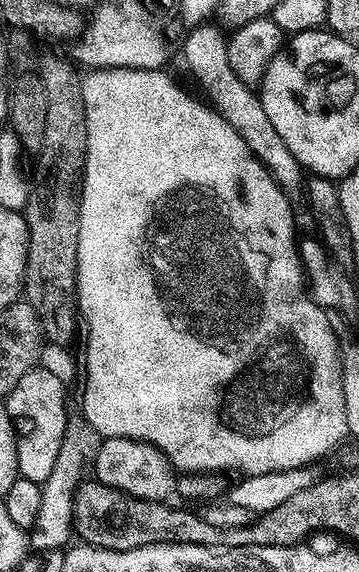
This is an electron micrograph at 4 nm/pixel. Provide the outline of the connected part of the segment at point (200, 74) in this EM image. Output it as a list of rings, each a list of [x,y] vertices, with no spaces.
[[[200,25],[187,32],[181,39],[181,51],[183,47],[183,59],[191,70],[194,79],[201,84],[202,89],[207,92],[206,98],[210,106],[219,113],[227,124],[233,127],[234,131],[245,141],[247,147],[254,153],[255,159],[270,173],[274,181],[282,189],[284,195],[295,201],[302,196],[305,183],[305,172],[300,163],[289,149],[285,149],[285,141],[277,134],[277,129],[269,125],[269,117],[265,114],[264,106],[261,105],[258,94],[246,83],[243,83],[236,73],[233,72],[233,65],[229,65],[229,53],[227,52],[228,38],[218,26]]]

